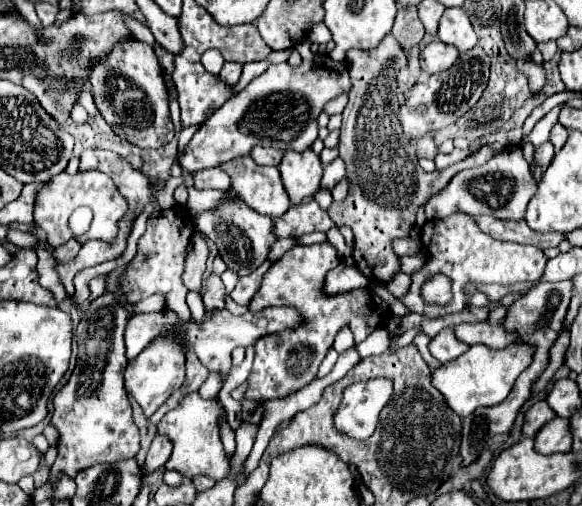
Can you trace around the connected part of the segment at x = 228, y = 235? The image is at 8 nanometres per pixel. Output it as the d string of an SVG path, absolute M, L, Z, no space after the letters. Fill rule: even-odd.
M229 189L233 203L227 203L221 211L215 213L201 213L193 219L195 227L199 231L203 231L219 249L219 257L227 263L227 267L231 271L235 271L239 277L249 275L251 271L255 271L255 267L259 267L269 251L271 245L277 241L273 235L273 219L267 215L259 215L257 211L249 209L243 201L239 201L239 197Z

